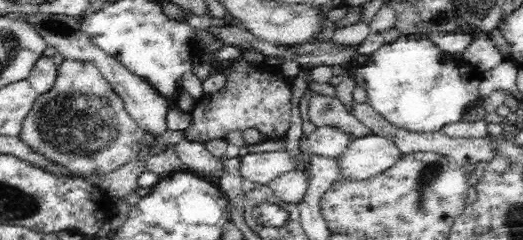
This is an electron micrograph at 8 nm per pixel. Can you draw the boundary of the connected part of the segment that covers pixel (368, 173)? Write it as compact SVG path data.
M370 134L364 138L352 138L351 144L336 158L336 163L342 181L357 183L385 172L402 156L392 140Z

